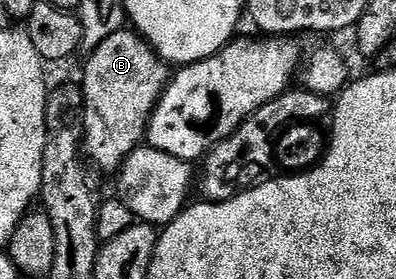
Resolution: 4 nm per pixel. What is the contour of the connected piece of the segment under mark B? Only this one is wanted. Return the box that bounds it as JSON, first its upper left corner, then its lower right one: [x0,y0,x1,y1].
[80,30,172,174]

